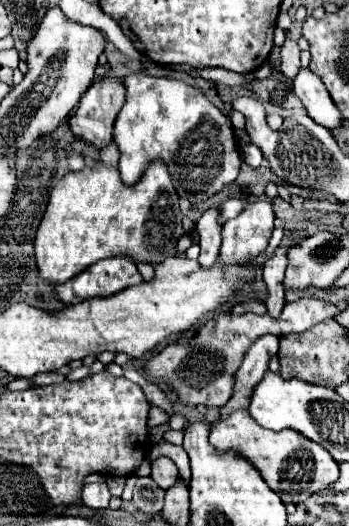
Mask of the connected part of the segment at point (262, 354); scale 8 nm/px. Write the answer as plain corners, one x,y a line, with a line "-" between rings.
264,335
248,349
234,383
234,393
226,407
220,409
220,421
226,419
230,413
238,409
246,409
246,397
250,397
250,389
258,381
262,381
262,373
268,371
268,361
278,353
278,337
276,335

